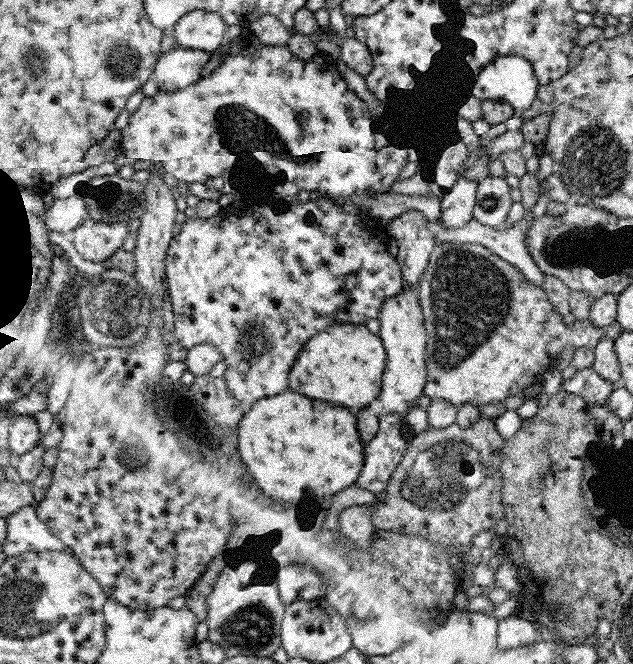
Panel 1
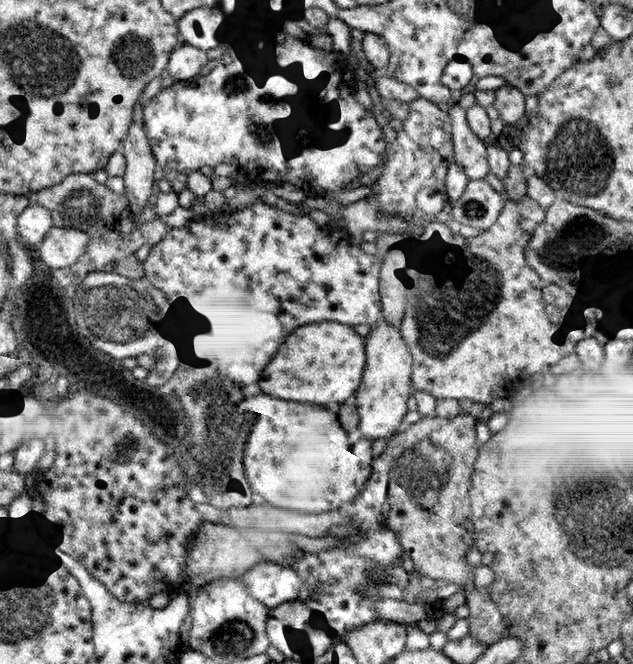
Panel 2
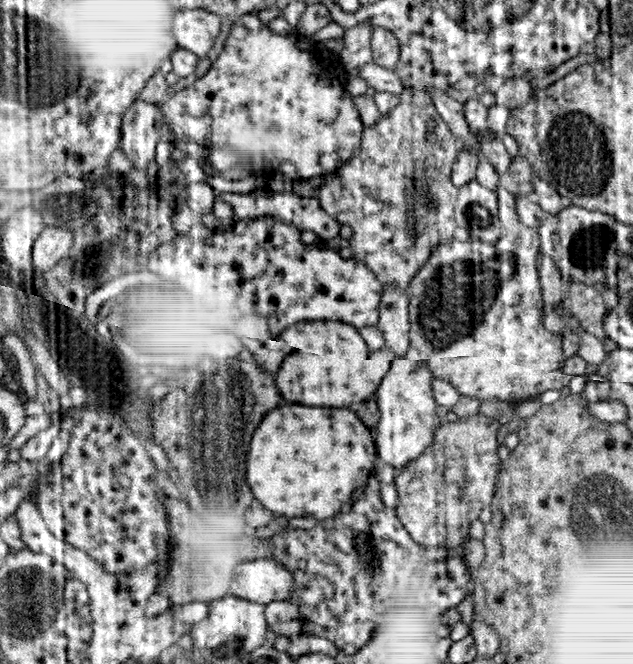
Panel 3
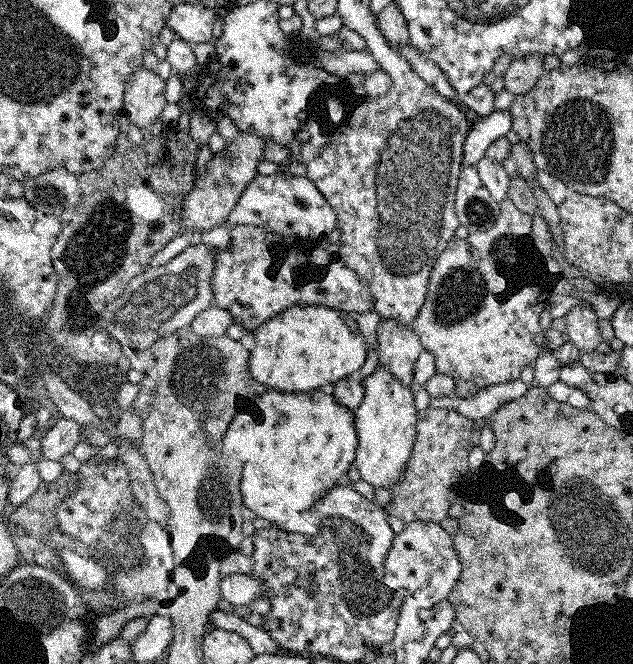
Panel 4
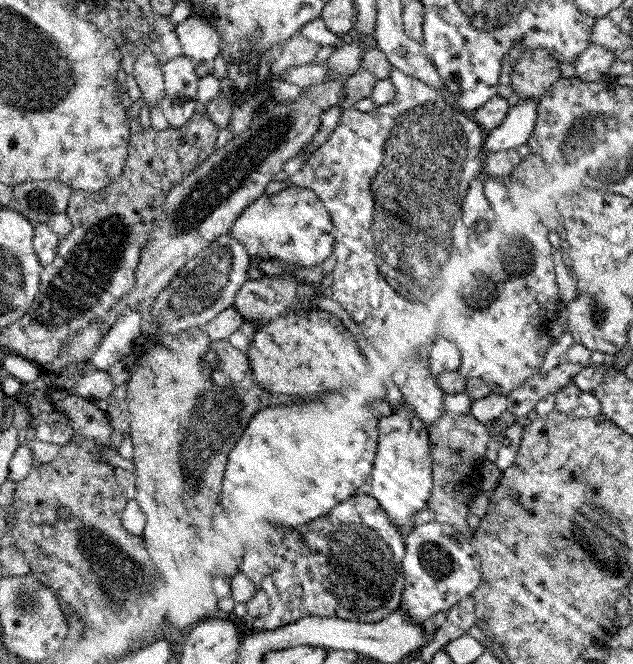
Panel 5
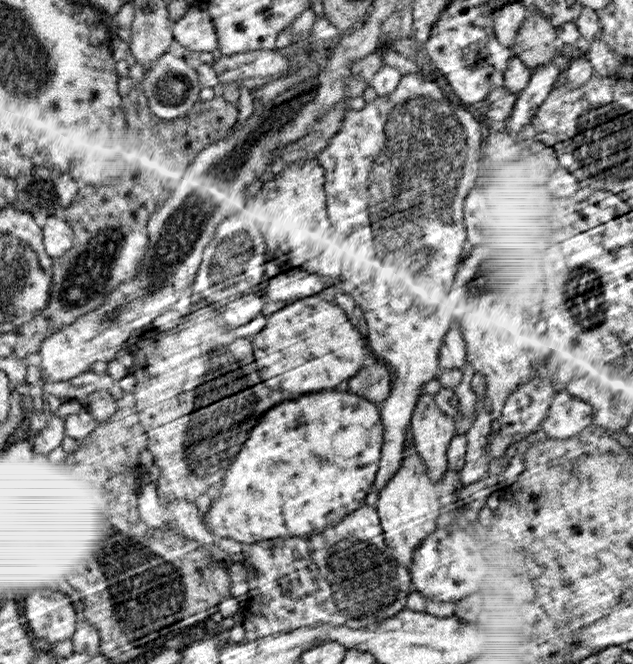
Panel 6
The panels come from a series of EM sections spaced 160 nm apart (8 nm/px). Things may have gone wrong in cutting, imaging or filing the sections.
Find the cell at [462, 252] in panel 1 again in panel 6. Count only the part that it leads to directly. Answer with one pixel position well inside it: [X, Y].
[499, 294]

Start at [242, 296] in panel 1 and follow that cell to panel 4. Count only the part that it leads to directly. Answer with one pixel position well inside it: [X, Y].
[259, 276]

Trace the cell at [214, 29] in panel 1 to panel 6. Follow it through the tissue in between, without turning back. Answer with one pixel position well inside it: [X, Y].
[195, 30]

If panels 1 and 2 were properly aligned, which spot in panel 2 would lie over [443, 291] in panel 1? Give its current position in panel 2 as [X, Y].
[423, 294]

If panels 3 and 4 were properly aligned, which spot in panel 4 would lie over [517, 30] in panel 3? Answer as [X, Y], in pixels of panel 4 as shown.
[517, 22]

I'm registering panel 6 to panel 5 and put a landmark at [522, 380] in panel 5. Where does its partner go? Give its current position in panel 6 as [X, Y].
[523, 387]

